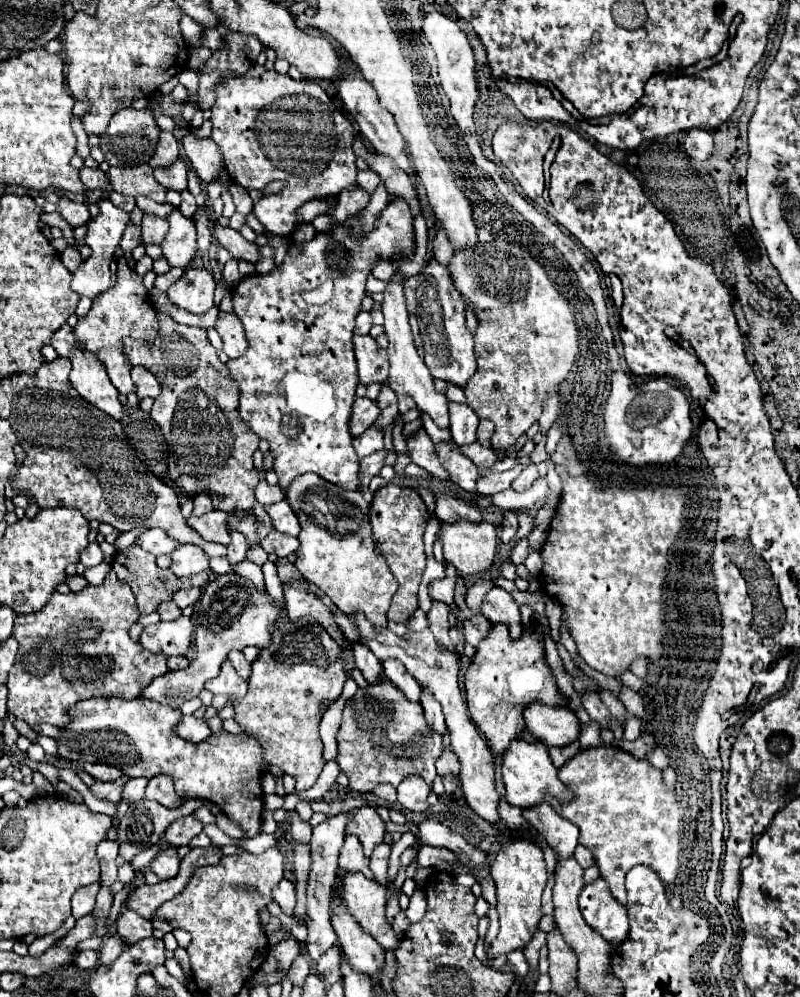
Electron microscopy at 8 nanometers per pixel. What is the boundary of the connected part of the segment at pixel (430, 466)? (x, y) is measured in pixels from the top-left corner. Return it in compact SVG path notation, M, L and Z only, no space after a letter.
M418 430L418 434L412 434L406 438L408 448L410 448L410 458L414 464L418 464L420 468L424 468L430 476L434 478L442 478L442 480L450 480L446 470L442 468L442 464L438 462L438 456L434 452L434 444L430 440L430 436L426 434L426 430Z

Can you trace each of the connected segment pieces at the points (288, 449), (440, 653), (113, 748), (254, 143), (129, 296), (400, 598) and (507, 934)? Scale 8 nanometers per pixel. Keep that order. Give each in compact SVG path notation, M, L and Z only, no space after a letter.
M396 198L394 202L390 200L388 206L382 210L378 222L376 222L376 228L366 236L362 238L360 232L360 222L358 222L358 216L350 218L346 222L346 226L340 226L336 224L332 234L316 234L316 238L312 242L294 242L290 248L288 248L288 254L286 254L286 260L280 268L276 268L272 274L268 276L248 276L244 278L234 290L232 290L232 302L234 302L234 314L240 318L244 330L246 330L246 340L248 340L248 350L242 358L236 358L236 360L230 360L226 366L232 374L232 378L240 384L240 416L242 420L250 426L250 430L254 430L260 438L266 438L270 442L270 452L274 456L274 472L278 474L280 478L280 488L286 492L290 482L300 476L300 474L306 474L306 472L314 472L318 476L322 476L326 482L330 484L336 484L336 486L342 486L344 490L358 490L360 488L360 482L358 482L358 466L360 466L360 458L356 456L354 452L354 446L352 446L352 434L348 430L348 424L350 424L350 414L352 414L352 404L356 400L356 388L358 388L358 374L356 374L356 358L354 358L354 350L352 350L352 330L354 330L354 318L356 314L360 312L360 302L362 298L366 296L366 278L370 276L370 268L380 260L380 258L386 258L386 260L392 260L394 254L402 254L402 256L410 256L412 250L414 250L414 226L412 226L412 214L410 214L410 208L404 200Z
M356 614L354 620L358 622L358 628L364 636L362 644L366 644L370 650L374 650L378 660L386 660L386 658L400 660L406 666L406 670L410 670L410 674L420 682L420 686L428 688L434 694L434 698L442 704L444 716L446 716L446 726L448 726L448 732L452 738L452 748L460 758L460 782L462 782L466 804L486 822L498 824L500 822L500 816L498 816L500 794L496 792L496 786L494 786L494 768L492 768L494 756L490 754L486 740L480 736L478 728L470 720L466 702L462 700L460 686L458 686L458 658L456 658L456 654L448 652L444 648L438 648L430 630L410 632L410 640L404 640L404 638L396 636L394 632L390 632L388 628L380 628L376 634L374 628L370 626L370 622L366 622L366 618L362 614Z
M88 698L78 702L78 706L70 708L70 722L60 730L62 734L56 736L58 744L58 756L70 762L96 762L96 764L108 764L120 768L126 776L138 778L138 776L158 776L168 774L174 778L176 792L186 798L204 798L208 802L214 802L232 822L240 824L248 838L256 836L260 832L260 814L262 814L262 746L252 736L232 736L228 732L222 732L218 738L210 736L208 740L194 744L174 734L174 728L178 720L182 718L180 710L174 710L170 706L162 706L158 702L134 698L134 700L122 700L122 698Z
M254 64L244 76L222 78L216 86L216 104L212 106L212 140L222 150L224 167L230 178L242 188L254 188L264 192L264 188L274 180L286 180L286 186L276 194L264 194L254 204L254 216L264 224L270 234L290 236L300 226L296 212L302 204L310 200L324 200L328 196L338 196L356 184L356 154L352 152L354 128L348 118L336 110L326 92L310 80L296 82L288 74L278 74L276 70L266 70Z
M118 262L118 276L116 284L106 290L98 300L92 304L90 312L78 320L78 326L74 328L76 340L90 352L94 352L106 366L108 376L116 390L124 396L134 392L134 382L130 378L130 360L124 354L124 338L134 338L151 345L158 332L158 316L156 310L148 298L148 290L142 284L142 278L124 262Z
M396 484L382 486L370 506L370 524L378 550L384 554L390 572L398 580L398 592L392 598L388 620L406 624L408 618L418 608L418 586L422 582L422 572L426 568L426 552L422 544L422 534L428 520L428 508L412 488L400 488Z
M516 840L496 856L494 864L490 866L490 874L496 882L496 900L498 900L496 910L500 916L500 932L490 942L490 948L486 950L486 956L494 960L514 950L524 950L532 940L534 932L538 930L538 922L542 918L540 898L548 880L546 876L548 870L544 862L544 854L538 846L534 846L528 840Z

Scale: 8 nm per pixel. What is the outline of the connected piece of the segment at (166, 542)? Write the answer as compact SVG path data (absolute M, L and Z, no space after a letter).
M150 528L146 530L144 534L138 536L136 540L144 550L152 552L154 556L160 556L160 554L172 554L180 544L174 542L174 538L170 538L164 530L158 530L158 528Z

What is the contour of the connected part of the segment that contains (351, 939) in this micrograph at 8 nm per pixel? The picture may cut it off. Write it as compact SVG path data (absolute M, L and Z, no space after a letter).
M332 892L332 926L340 940L340 948L352 968L378 978L384 966L384 948L370 936L342 904L340 892Z

